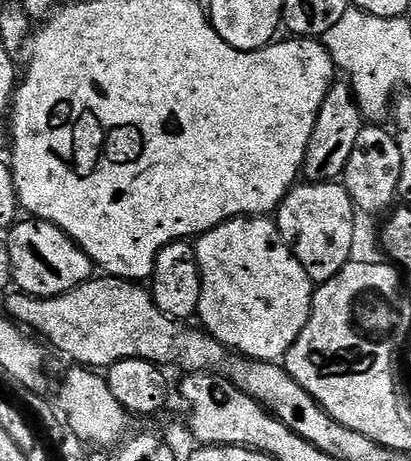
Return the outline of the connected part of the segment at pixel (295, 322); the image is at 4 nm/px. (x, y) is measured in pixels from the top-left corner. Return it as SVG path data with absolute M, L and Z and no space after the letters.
M268 216L231 218L199 235L194 249L200 269L199 325L237 355L254 358L257 362L279 363L310 320L314 283L282 240L275 221Z

